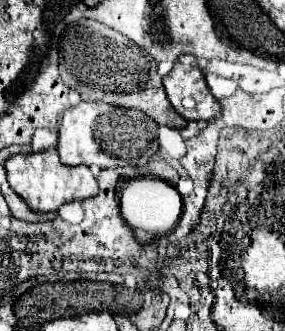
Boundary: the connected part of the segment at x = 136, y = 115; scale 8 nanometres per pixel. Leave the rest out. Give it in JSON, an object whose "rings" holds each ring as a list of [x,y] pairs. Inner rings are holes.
{"rings":[[[80,102],[68,108],[62,116],[58,132],[58,154],[68,166],[100,166],[100,168],[120,168],[120,166],[144,166],[158,150],[158,124],[146,114],[100,102]]]}

